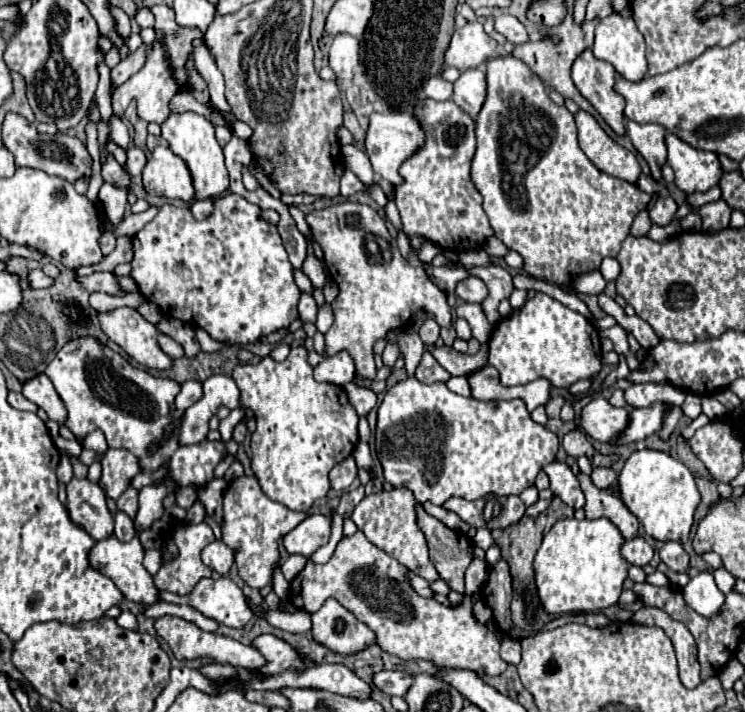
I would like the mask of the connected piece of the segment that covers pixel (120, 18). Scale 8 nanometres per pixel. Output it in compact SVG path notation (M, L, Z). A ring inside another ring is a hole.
M110 3L110 7L114 7L114 23L118 23L118 35L122 35L122 39L128 41L130 37L130 17L116 5Z

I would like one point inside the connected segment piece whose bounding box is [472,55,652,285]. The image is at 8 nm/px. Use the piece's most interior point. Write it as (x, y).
(545, 199)

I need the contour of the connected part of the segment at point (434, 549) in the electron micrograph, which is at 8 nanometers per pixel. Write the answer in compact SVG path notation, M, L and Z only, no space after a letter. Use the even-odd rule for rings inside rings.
M416 505L416 515L418 527L424 533L430 549L430 561L434 563L436 571L452 591L464 593L464 571L474 559L474 543L464 533L452 531L442 521L428 515L422 505Z

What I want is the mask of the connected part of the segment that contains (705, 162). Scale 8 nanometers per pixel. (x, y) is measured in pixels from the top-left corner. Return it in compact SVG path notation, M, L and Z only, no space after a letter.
M666 133L668 165L674 169L676 185L684 193L704 193L718 185L722 167L716 153L698 151L678 139L674 133Z

